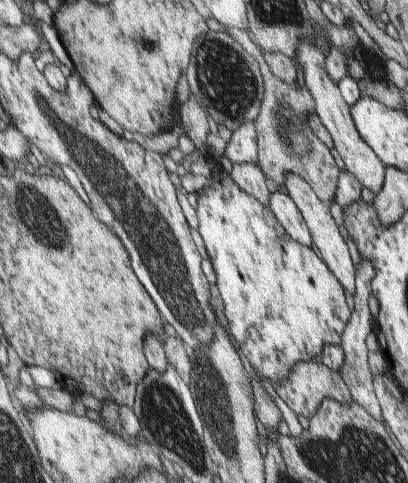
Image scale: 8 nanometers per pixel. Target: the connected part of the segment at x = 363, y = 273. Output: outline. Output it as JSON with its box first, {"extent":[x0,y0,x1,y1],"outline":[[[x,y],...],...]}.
{"extent":[338,260,382,420],"outline":[[[360,260],[359,264],[355,266],[355,288],[354,293],[351,295],[351,302],[353,303],[353,318],[349,319],[348,326],[345,327],[344,334],[340,340],[340,347],[343,351],[343,364],[338,370],[343,384],[347,386],[351,400],[363,407],[363,410],[375,418],[375,420],[382,420],[382,412],[377,402],[375,392],[373,390],[373,379],[368,364],[367,364],[367,346],[365,346],[365,336],[372,333],[373,320],[369,314],[367,300],[371,294],[370,280],[373,276],[373,269],[371,264],[367,264],[365,260]]]}

